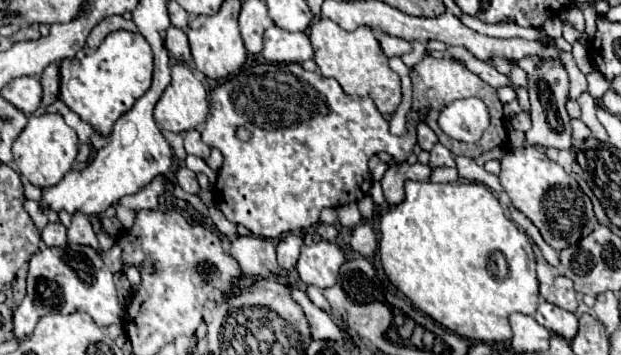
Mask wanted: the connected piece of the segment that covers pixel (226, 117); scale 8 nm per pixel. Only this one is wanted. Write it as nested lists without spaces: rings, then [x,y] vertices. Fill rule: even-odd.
[[[263,63],[263,65],[253,65],[251,69],[247,71],[241,71],[233,77],[229,77],[225,83],[217,85],[213,91],[211,91],[211,99],[209,99],[209,115],[207,115],[207,121],[203,123],[201,127],[201,141],[209,147],[217,147],[221,153],[223,153],[223,165],[219,169],[219,175],[217,175],[217,183],[215,183],[215,205],[221,209],[221,213],[233,221],[233,223],[241,223],[245,225],[247,229],[251,229],[253,235],[259,235],[259,237],[265,237],[265,239],[279,239],[281,233],[299,233],[301,229],[309,229],[313,225],[319,223],[319,213],[321,209],[325,207],[331,207],[331,209],[337,209],[341,205],[347,205],[347,203],[355,203],[359,199],[363,199],[365,195],[369,195],[369,189],[371,189],[371,173],[369,173],[369,159],[377,153],[389,153],[395,161],[407,161],[407,157],[411,155],[413,151],[413,145],[417,143],[417,123],[419,121],[425,121],[427,117],[427,109],[421,109],[421,111],[409,111],[407,113],[407,131],[405,135],[397,137],[397,135],[391,135],[389,133],[389,121],[377,111],[375,103],[371,97],[349,97],[341,85],[335,81],[335,79],[327,79],[323,77],[321,73],[311,73],[311,71],[305,71],[299,63]],[[243,125],[251,131],[251,139],[249,141],[241,141],[237,137],[237,127]]]

